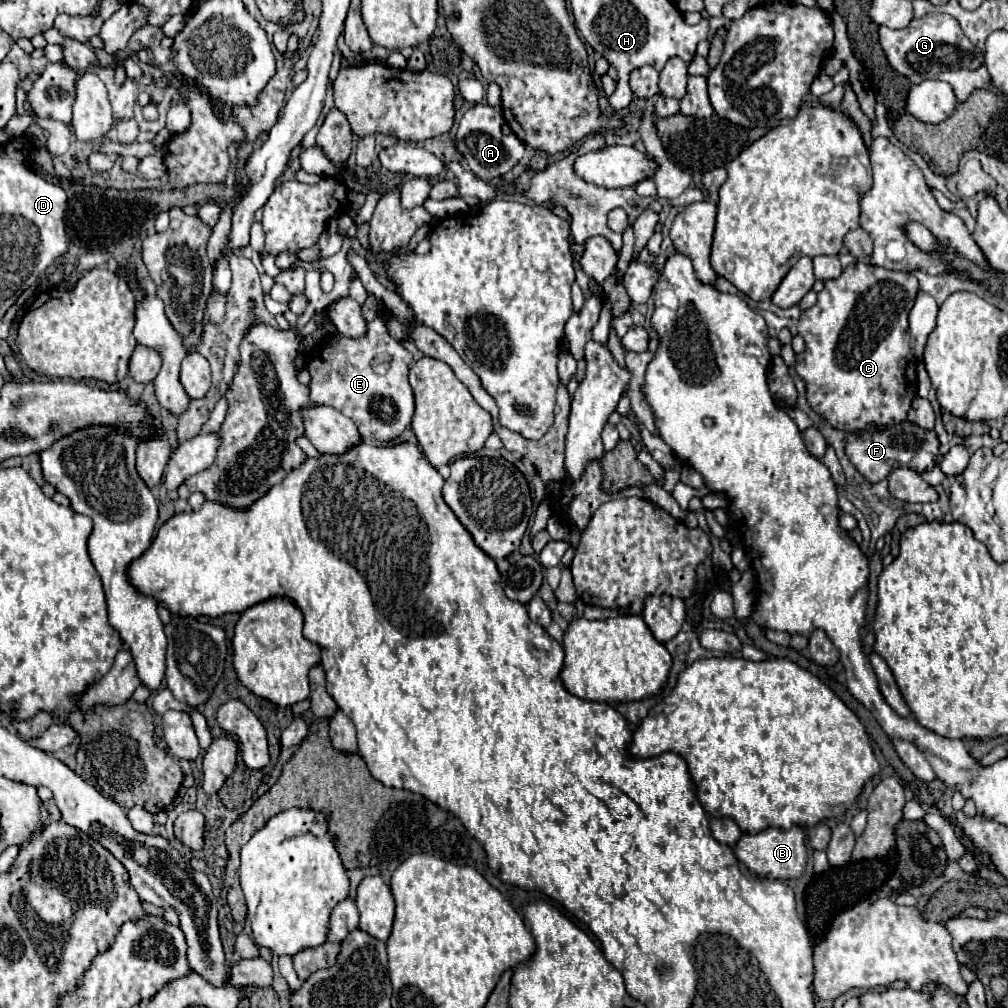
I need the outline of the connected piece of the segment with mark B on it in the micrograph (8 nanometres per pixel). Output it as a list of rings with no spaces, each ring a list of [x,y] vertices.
[[[792,826],[788,830],[782,828],[768,828],[758,834],[742,834],[738,844],[734,846],[736,858],[754,874],[776,878],[776,880],[792,880],[800,878],[806,866],[806,844],[804,844],[804,832],[800,826]]]

